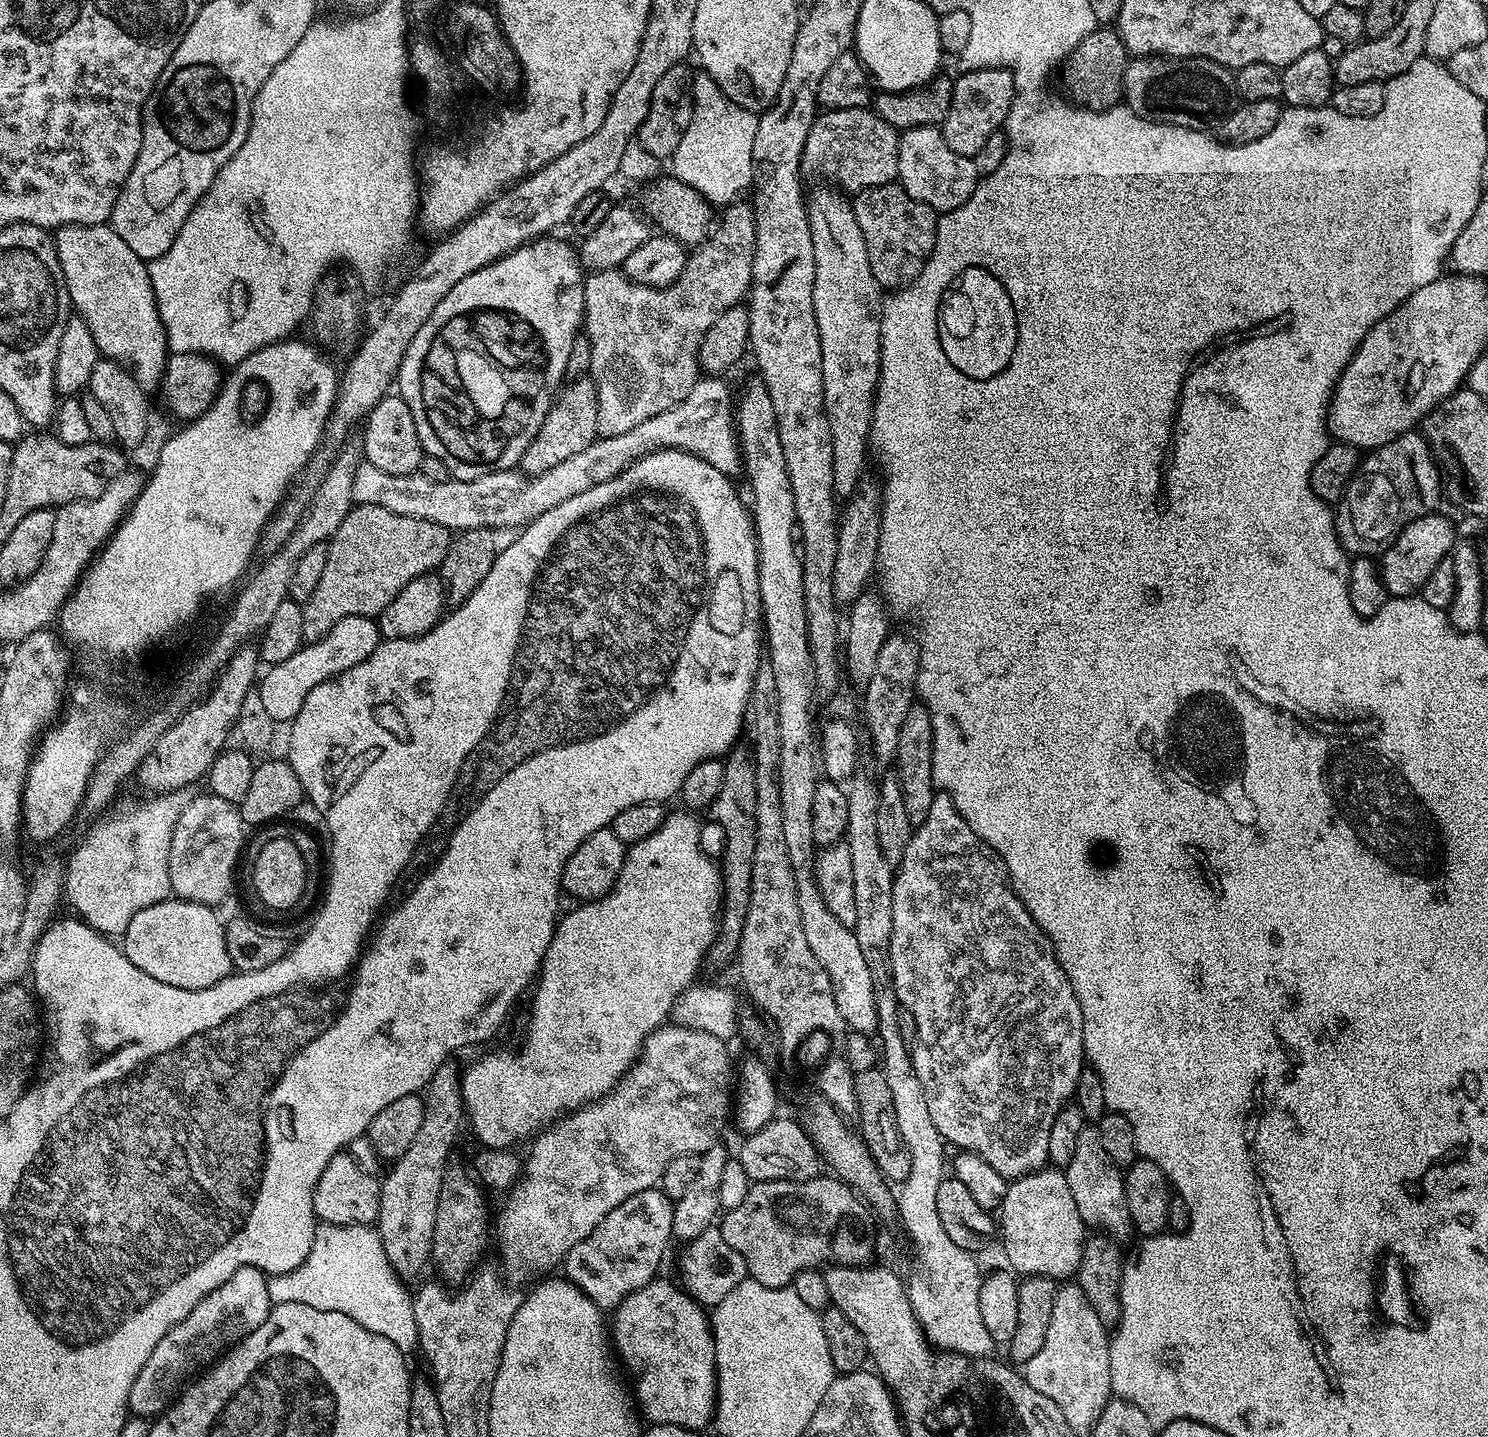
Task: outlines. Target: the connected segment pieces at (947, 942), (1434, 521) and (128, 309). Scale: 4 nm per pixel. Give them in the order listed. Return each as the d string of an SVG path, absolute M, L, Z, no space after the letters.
M947 794L933 795L930 810L921 824L915 825L905 856L894 872L894 930L890 930L890 970L894 978L896 999L903 1011L914 1014L916 1038L911 1045L914 1070L922 1090L926 1090L926 1106L930 1106L930 1118L938 1126L938 1134L949 1144L957 1144L957 1149L974 1152L986 1158L998 1174L1015 1178L1038 1172L1048 1164L1050 1146L1050 1126L1054 1118L1076 1095L1076 1083L1086 1066L1084 1055L1084 1023L1082 1006L1074 994L1074 986L1062 970L1056 957L1052 939L1034 922L1026 906L1012 889L1008 879L1008 868L1004 860L986 841L962 818Z
M1436 515L1420 516L1407 524L1379 557L1380 579L1384 581L1389 597L1417 595L1423 589L1426 578L1430 578L1434 566L1453 551L1458 540L1456 532L1446 517Z
M67 224L65 228L55 229L54 239L71 307L75 315L82 317L86 326L90 326L90 334L94 334L101 357L121 364L132 375L134 382L138 382L138 386L146 390L159 389L170 349L146 261L134 254L134 250L130 250L130 246L126 246L126 242L122 242L122 238L118 238L116 231L108 224Z

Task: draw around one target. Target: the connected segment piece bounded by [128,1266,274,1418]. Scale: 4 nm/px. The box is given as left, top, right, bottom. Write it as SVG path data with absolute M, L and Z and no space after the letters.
M254 1266L234 1270L218 1290L206 1294L178 1326L174 1326L154 1346L146 1366L138 1370L134 1386L130 1386L128 1407L136 1418L156 1418L161 1415L180 1395L182 1389L197 1374L216 1363L229 1348L244 1340L262 1322L266 1322L268 1312L274 1306L267 1293L269 1277Z

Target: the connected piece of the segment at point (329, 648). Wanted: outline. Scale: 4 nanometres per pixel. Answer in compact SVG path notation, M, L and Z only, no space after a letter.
M346 617L319 641L312 645L303 645L290 658L286 658L285 662L271 665L266 670L268 672L261 675L256 690L270 718L278 724L291 723L301 710L306 694L315 685L320 685L332 676L365 661L380 644L381 639L379 623L373 617Z

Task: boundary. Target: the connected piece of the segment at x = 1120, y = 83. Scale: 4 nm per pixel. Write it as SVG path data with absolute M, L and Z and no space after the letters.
M1096 27L1090 34L1086 34L1086 38L1082 38L1082 42L1078 42L1078 46L1074 46L1074 50L1068 55L1068 59L1062 65L1064 88L1068 91L1066 93L1067 99L1077 106L1089 108L1091 112L1105 112L1108 108L1117 107L1124 95L1124 75L1126 74L1126 66L1129 59L1130 54L1115 27Z

